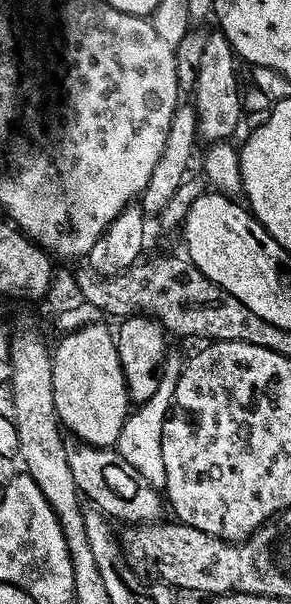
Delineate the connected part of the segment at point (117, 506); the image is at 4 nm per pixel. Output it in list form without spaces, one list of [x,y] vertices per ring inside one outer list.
[[[69,440],[66,441],[65,451],[67,452],[67,465],[71,467],[71,476],[75,480],[78,491],[88,501],[90,498],[93,501],[90,503],[100,510],[106,518],[117,524],[158,523],[162,521],[162,491],[158,487],[147,484],[147,480],[143,480],[143,476],[139,476],[139,472],[135,472],[135,468],[131,468],[131,464],[127,464],[127,460],[123,460],[123,456],[118,454],[116,449],[104,446],[89,446],[80,440]]]

